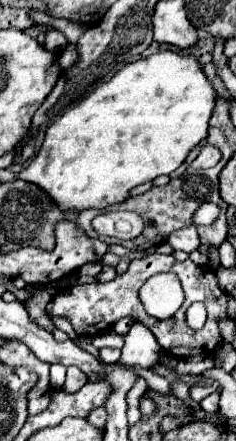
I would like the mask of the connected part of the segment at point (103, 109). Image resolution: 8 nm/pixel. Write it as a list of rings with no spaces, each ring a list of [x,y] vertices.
[[[164,49],[146,59],[132,61],[110,81],[73,103],[58,121],[46,129],[40,151],[32,163],[18,173],[18,177],[42,187],[62,209],[68,211],[84,211],[90,207],[104,209],[106,205],[122,203],[132,187],[152,181],[158,175],[170,175],[184,163],[188,153],[200,141],[206,141],[216,99],[218,93],[194,55]]]

